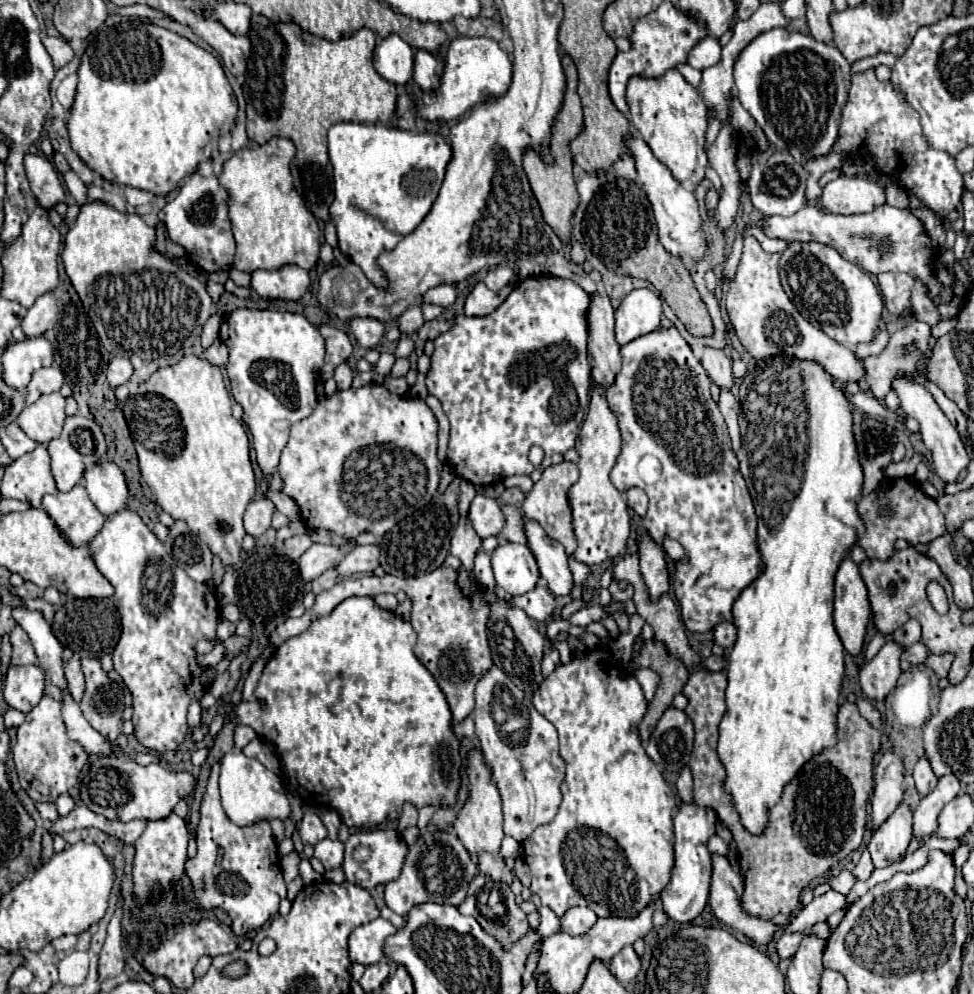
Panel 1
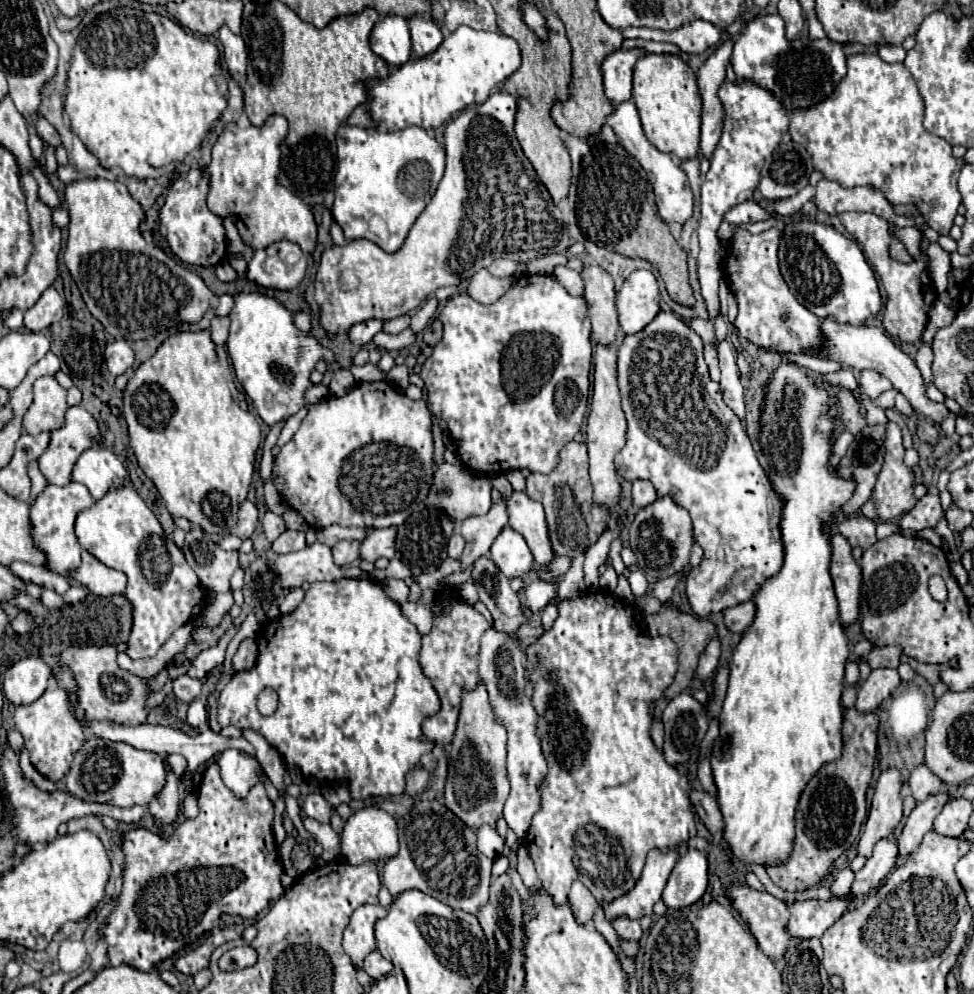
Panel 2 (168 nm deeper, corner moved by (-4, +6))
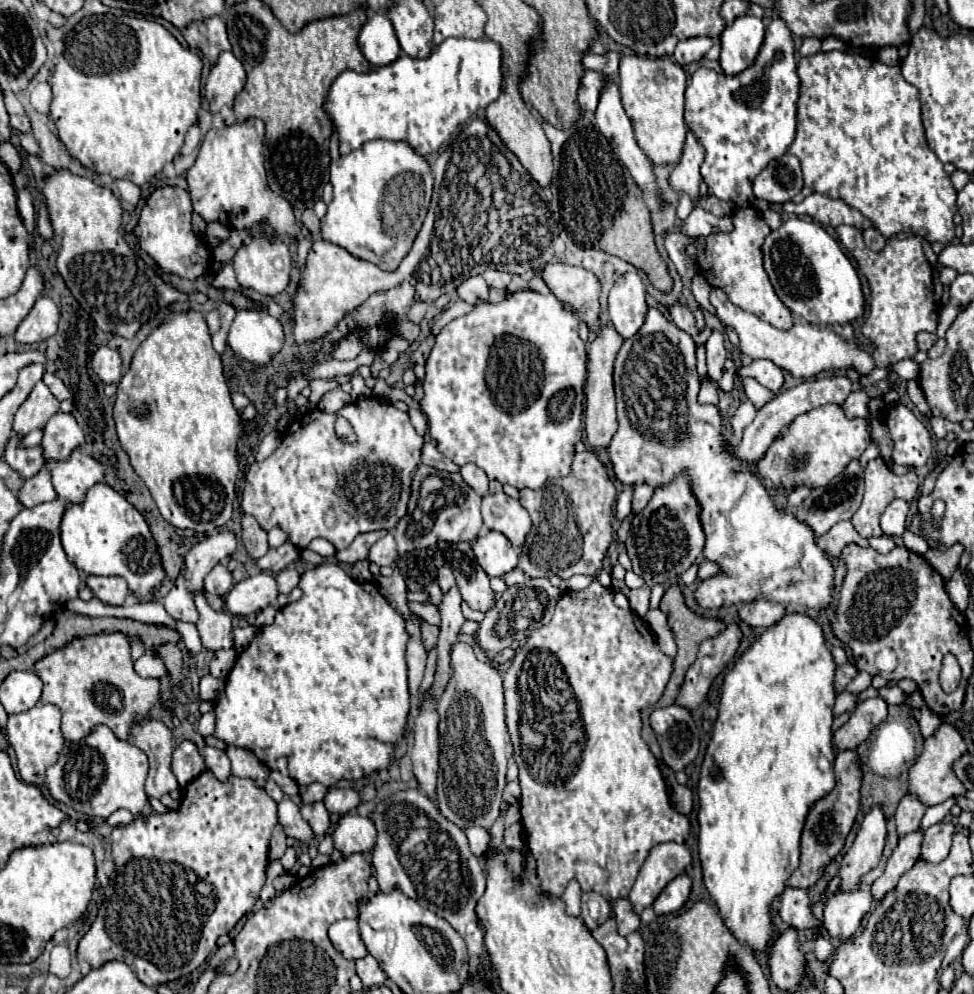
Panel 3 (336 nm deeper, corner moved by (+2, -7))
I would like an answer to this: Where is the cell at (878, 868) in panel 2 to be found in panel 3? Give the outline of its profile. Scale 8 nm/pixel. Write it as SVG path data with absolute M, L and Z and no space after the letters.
M856 889L856 891L836 891L824 903L824 927L834 933L836 939L848 939L860 927L862 917L872 909L872 891Z

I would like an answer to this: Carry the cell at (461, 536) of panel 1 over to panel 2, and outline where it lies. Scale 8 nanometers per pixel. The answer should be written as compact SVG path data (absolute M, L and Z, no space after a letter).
M454 534L448 542L448 556L458 560L462 556L462 550L464 550L464 538L460 534Z

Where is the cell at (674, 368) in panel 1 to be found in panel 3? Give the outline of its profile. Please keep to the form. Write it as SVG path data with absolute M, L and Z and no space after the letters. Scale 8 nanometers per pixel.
M650 309L642 329L632 339L626 339L618 351L614 363L614 387L618 401L618 431L608 447L614 477L624 485L648 483L650 487L660 489L678 475L684 475L700 505L700 525L706 535L702 555L720 565L720 573L698 585L694 593L696 603L704 609L720 609L768 599L786 607L804 607L810 611L832 607L836 601L834 565L826 551L818 547L812 529L796 515L776 507L758 475L738 461L736 449L728 445L722 435L724 419L718 405L698 401L700 379L696 371L694 339L680 331L658 309Z

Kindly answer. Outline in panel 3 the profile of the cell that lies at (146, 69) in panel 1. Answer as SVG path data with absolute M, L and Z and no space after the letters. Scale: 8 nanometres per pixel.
M112 13L106 15L90 15L84 17L64 39L64 53L56 65L56 71L52 75L52 93L54 101L50 107L50 119L54 121L58 129L60 141L66 145L66 149L90 171L96 171L100 175L110 175L112 179L130 179L136 185L144 185L152 181L156 175L162 173L164 163L174 161L174 157L180 155L180 149L184 145L184 137L192 125L198 123L198 113L200 113L200 103L208 103L205 97L200 99L200 71L202 71L202 59L198 53L192 49L182 47L170 31L166 31L160 23L148 21L148 19L138 19L138 17L116 17Z

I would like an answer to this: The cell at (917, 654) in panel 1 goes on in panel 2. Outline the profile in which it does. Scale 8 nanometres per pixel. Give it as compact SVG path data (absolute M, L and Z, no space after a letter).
M884 646L874 648L870 654L864 656L864 660L870 664L870 668L898 668L902 650L896 646Z

